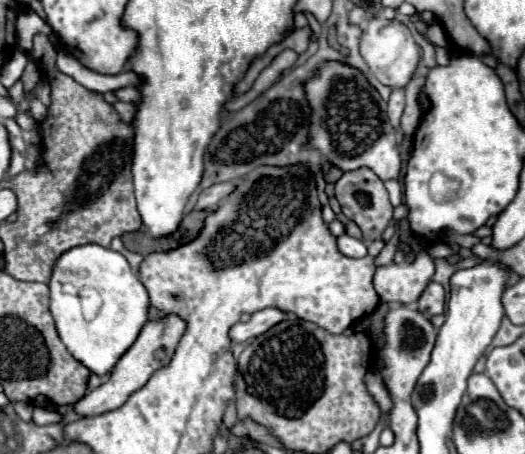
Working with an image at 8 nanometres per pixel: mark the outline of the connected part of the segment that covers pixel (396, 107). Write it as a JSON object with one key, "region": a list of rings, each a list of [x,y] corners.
{"region":[[[394,89],[388,99],[388,119],[390,119],[390,125],[394,127],[394,131],[400,129],[402,111],[404,111],[404,93],[402,93],[402,89]]]}

